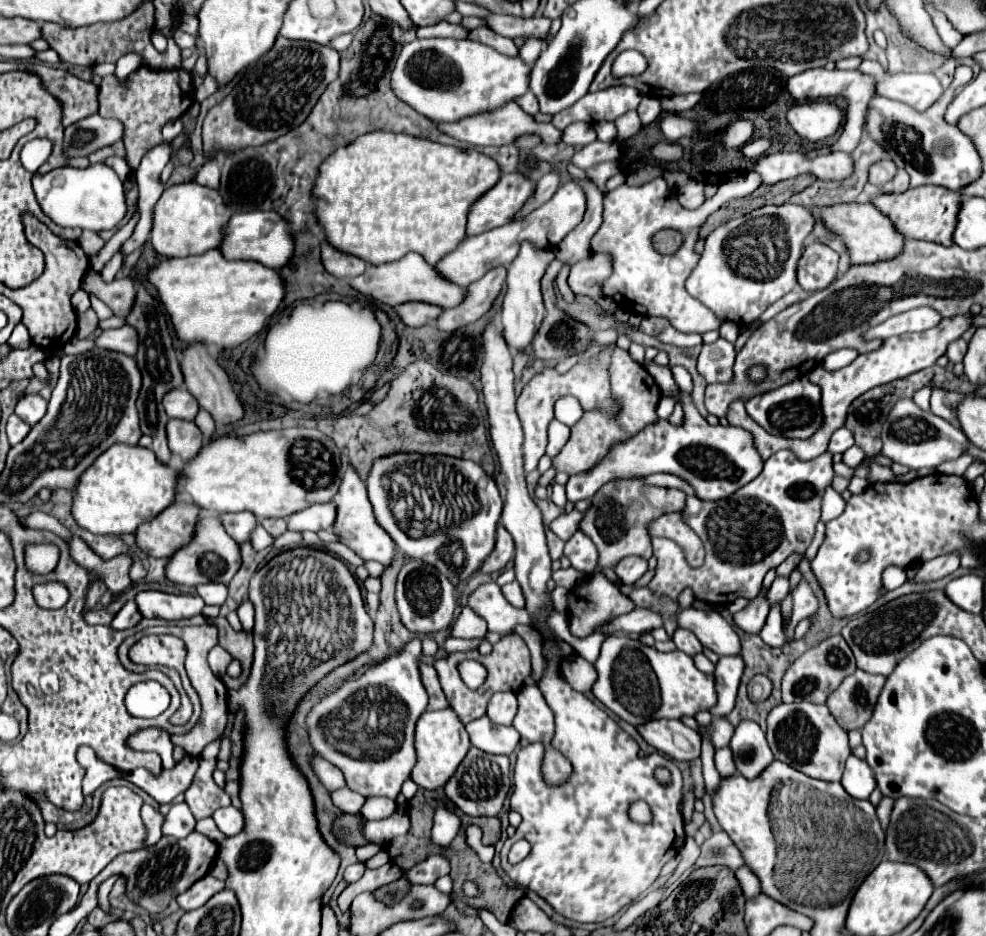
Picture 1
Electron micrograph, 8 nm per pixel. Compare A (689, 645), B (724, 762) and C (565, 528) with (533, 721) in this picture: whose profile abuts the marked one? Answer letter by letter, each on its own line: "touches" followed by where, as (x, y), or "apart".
A: apart
B: apart
C: apart

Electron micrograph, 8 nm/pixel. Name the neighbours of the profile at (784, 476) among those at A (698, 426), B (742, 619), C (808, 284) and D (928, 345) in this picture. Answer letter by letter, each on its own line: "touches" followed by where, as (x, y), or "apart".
A: touches (734, 491)
B: touches (757, 592)
C: apart
D: touches (795, 454)

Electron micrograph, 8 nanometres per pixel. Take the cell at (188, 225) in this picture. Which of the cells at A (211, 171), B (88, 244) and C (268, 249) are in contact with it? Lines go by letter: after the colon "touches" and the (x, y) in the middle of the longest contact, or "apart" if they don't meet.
A: touches (204, 185)
B: apart
C: touches (221, 232)

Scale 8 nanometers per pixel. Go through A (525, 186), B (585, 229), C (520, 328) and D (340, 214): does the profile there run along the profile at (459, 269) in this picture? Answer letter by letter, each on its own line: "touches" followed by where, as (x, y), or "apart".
A: touches (488, 229)
B: touches (583, 214)
C: touches (530, 242)
D: touches (450, 251)

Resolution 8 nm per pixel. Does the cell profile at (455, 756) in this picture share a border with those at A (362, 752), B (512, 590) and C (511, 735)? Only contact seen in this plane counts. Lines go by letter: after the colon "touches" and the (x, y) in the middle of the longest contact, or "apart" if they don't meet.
A: touches (413, 744)
B: apart
C: touches (467, 735)

